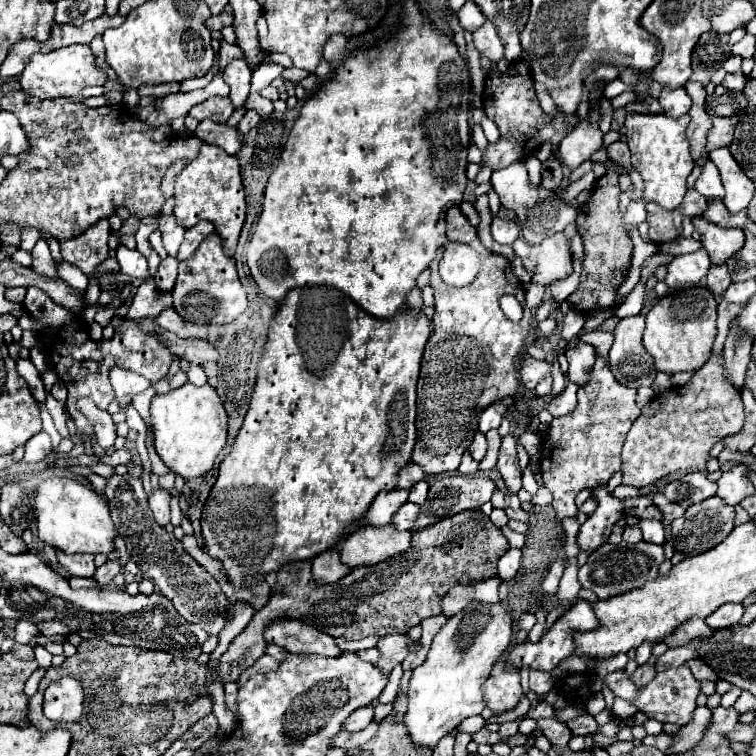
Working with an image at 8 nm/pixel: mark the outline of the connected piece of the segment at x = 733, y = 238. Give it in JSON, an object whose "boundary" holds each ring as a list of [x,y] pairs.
{"boundary":[[[695,217],[693,227],[701,233],[701,245],[707,249],[713,265],[723,265],[745,243],[741,229],[725,229],[703,217]]]}

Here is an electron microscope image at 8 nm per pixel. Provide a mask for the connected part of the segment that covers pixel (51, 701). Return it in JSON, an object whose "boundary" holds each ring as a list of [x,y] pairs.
{"boundary":[[[61,677],[45,689],[43,709],[51,721],[57,723],[77,723],[83,717],[83,681],[81,677]]]}

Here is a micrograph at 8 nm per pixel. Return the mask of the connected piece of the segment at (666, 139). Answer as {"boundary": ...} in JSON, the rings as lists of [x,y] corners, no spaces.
{"boundary":[[[665,113],[661,115],[627,115],[625,119],[625,137],[627,145],[631,149],[631,163],[641,173],[645,181],[643,189],[643,201],[631,201],[623,213],[623,231],[629,235],[631,227],[639,227],[646,220],[647,203],[657,203],[665,209],[675,209],[681,205],[683,195],[687,191],[685,183],[693,169],[693,157],[687,141],[687,125],[691,117],[683,115],[679,119],[673,119]]]}

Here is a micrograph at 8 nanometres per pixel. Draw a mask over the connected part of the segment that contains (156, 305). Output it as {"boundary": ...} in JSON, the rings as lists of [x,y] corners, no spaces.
{"boundary":[[[149,279],[149,281],[145,281],[137,289],[137,293],[135,293],[135,297],[133,297],[131,305],[129,305],[129,311],[127,311],[125,319],[155,317],[165,307],[171,307],[171,293],[161,293],[155,287],[153,279]]]}

